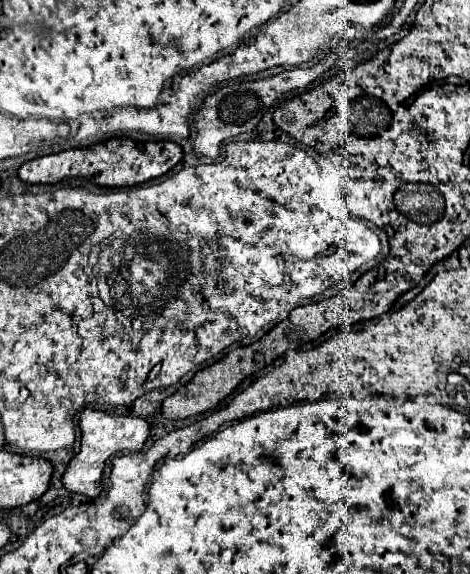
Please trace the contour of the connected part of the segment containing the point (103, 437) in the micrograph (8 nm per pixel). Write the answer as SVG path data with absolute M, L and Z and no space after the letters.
M84 408L80 416L80 428L82 428L82 448L70 460L68 470L62 476L62 484L72 492L96 498L102 492L102 474L106 460L118 452L140 452L150 434L150 424L140 416Z

